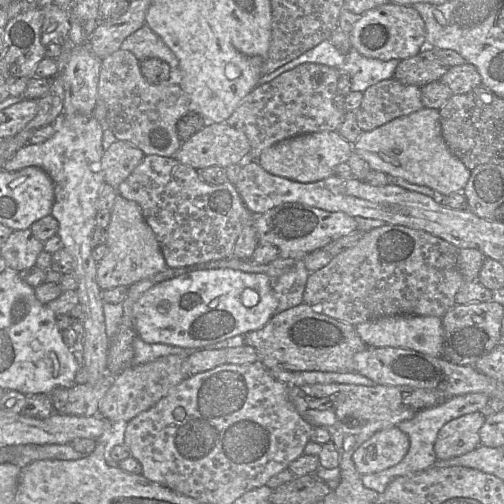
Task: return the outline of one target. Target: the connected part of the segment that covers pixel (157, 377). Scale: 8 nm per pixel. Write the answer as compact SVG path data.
M169 355L125 369L116 376L113 384L100 401L98 414L110 422L129 422L141 412L150 409L188 377L183 373L185 358L179 355Z

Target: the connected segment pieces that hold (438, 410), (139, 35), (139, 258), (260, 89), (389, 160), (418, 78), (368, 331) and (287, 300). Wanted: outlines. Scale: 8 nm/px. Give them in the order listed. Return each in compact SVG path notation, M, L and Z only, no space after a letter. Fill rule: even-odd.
M468 393L447 399L437 406L430 407L418 412L413 418L400 422L397 427L409 437L410 446L407 454L401 462L383 471L361 475L365 487L375 490L380 495L385 491L388 484L398 476L426 470L435 465L437 461L434 444L441 427L447 422L465 414L482 411L490 397L485 393Z
M144 25L126 37L120 49L130 51L138 61L146 58L163 60L170 67L170 75L166 83L178 85L181 82L182 74L178 59L148 26Z
M120 195L115 199L107 227L107 252L97 264L97 283L102 291L117 286L127 286L151 278L168 266L157 238L147 224L141 207L134 201Z
M307 63L281 73L249 92L225 121L247 136L250 143L247 160L257 161L266 148L288 138L322 131L337 132L344 119L344 112L334 105L340 76L335 68Z
M422 108L372 131L363 132L354 143L354 152L363 158L372 170L427 186L442 196L463 192L471 174L446 145L442 136L439 111L431 108Z
M426 46L419 54L401 60L393 78L404 85L422 88L426 84L440 80L448 69L435 56L433 49Z
M395 315L363 322L354 326L367 347L399 347L415 350L432 357L442 357L443 325L437 316Z
M302 260L292 269L272 280L272 290L278 299L276 314L303 303L309 274Z

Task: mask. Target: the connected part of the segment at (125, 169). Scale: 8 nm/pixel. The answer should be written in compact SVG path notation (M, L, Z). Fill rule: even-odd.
M117 140L104 150L101 165L105 183L117 189L142 162L145 154L139 148Z

